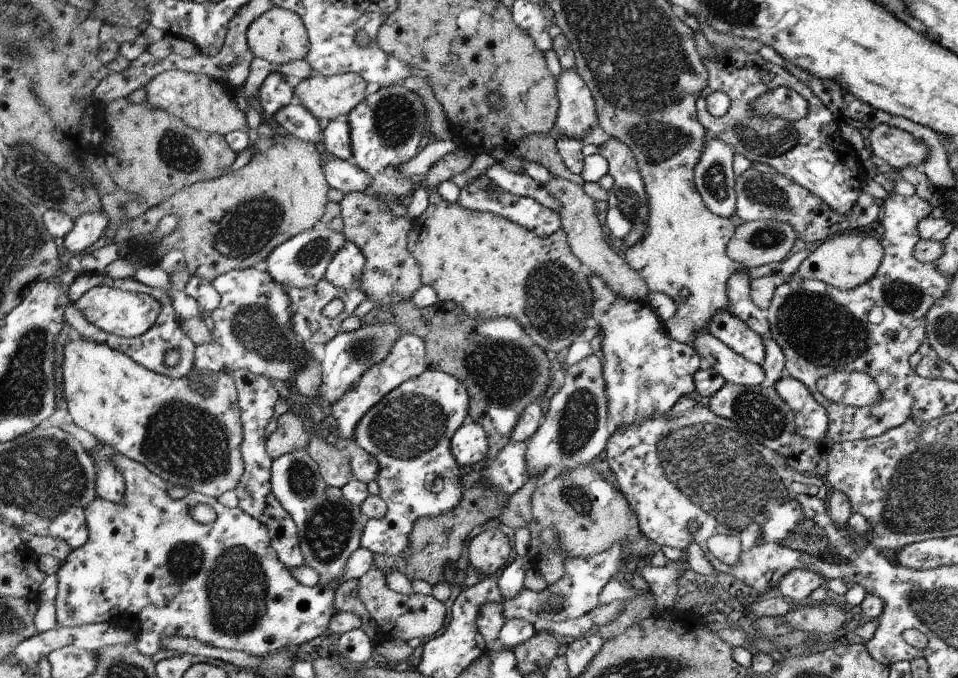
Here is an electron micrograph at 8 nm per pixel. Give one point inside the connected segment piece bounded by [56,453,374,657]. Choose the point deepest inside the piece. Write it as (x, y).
(149, 566)

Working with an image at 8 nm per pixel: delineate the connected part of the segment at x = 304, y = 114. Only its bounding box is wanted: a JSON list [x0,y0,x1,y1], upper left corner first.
[274,101,322,144]

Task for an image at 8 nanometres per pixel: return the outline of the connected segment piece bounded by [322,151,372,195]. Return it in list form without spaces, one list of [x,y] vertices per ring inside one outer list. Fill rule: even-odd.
[[[325,151],[322,152],[326,157],[324,158],[324,174],[327,176],[327,184],[332,186],[332,189],[340,190],[346,195],[350,192],[362,192],[370,186],[370,176],[366,176],[364,170],[360,170],[355,164],[350,164],[346,160],[340,160],[340,158],[334,158]]]

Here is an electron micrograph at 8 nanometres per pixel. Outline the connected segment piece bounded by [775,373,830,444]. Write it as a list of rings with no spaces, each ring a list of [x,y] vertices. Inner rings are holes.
[[[786,373],[776,384],[775,390],[795,412],[796,434],[800,438],[826,444],[830,418],[827,410],[812,396],[811,390]]]

